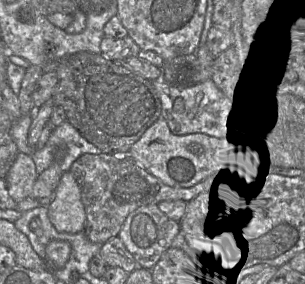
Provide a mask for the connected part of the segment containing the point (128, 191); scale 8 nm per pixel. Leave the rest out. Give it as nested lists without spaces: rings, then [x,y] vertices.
[[[84,154],[76,159],[70,171],[76,178],[86,211],[85,234],[100,245],[118,237],[127,217],[137,209],[147,205],[158,205],[162,201],[182,200],[194,202],[207,192],[215,189],[230,173],[230,167],[223,169],[196,188],[169,186],[149,173],[132,156]]]

